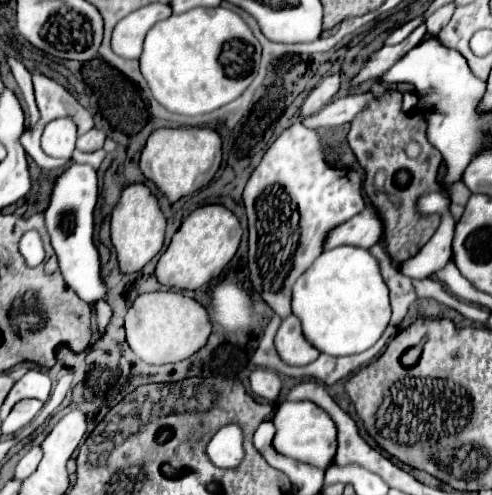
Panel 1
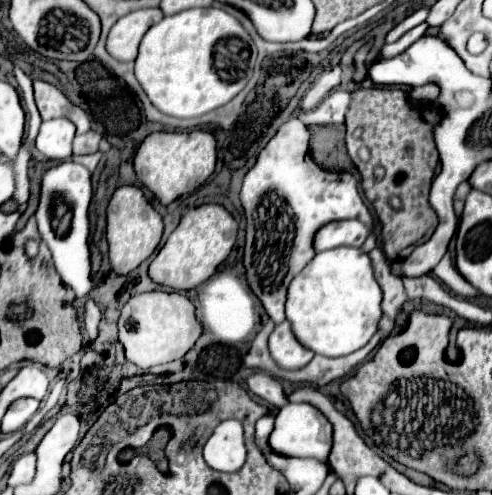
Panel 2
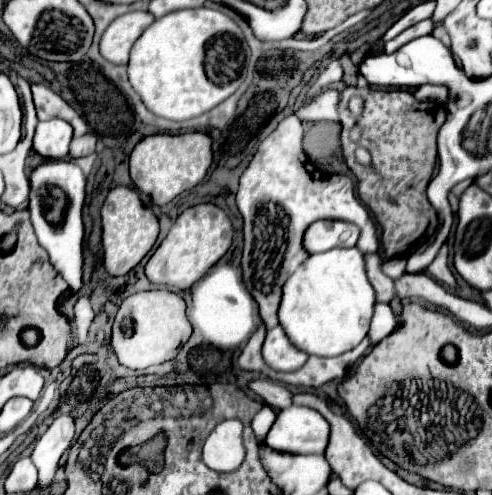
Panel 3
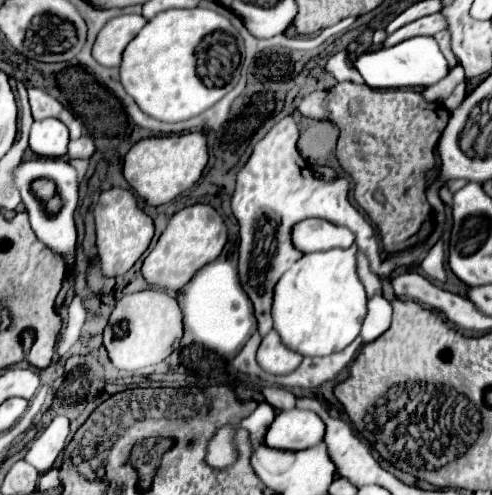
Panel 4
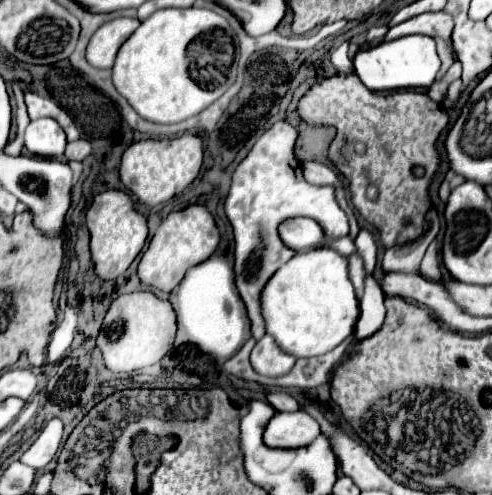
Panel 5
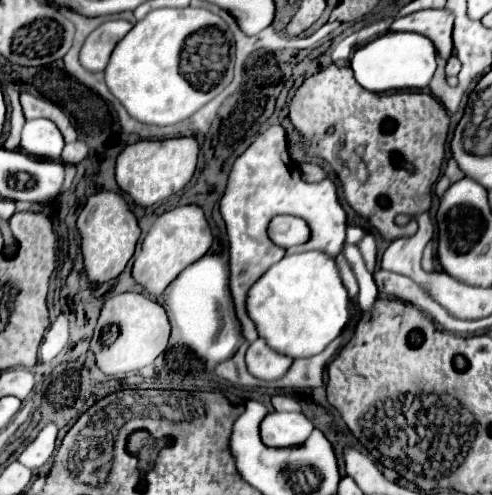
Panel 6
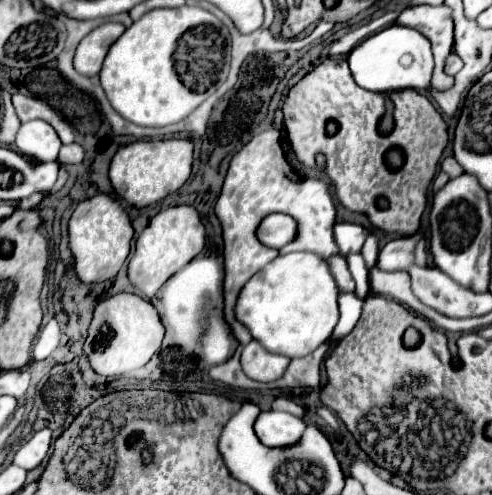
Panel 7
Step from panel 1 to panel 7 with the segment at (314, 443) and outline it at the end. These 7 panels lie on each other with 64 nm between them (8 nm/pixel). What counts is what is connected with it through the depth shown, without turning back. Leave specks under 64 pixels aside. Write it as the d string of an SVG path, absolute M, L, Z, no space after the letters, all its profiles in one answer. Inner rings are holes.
M260 412L260 416L254 422L254 432L256 436L266 444L266 446L290 446L296 444L304 432L306 424L304 420L288 414L288 412Z

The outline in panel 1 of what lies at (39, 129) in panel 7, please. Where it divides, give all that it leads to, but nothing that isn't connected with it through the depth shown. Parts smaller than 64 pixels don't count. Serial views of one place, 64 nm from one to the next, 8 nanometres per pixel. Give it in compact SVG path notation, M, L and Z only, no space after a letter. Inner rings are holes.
M56 118L44 126L40 144L42 150L52 158L70 160L76 142L76 124L68 118Z

